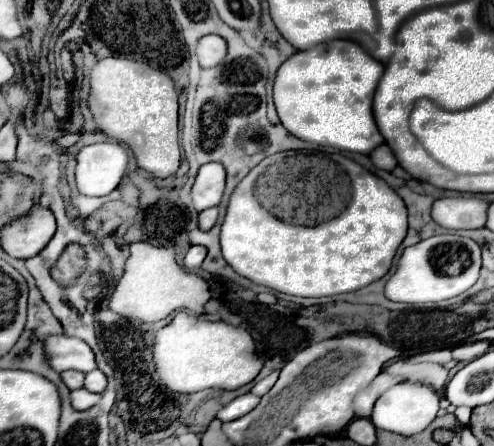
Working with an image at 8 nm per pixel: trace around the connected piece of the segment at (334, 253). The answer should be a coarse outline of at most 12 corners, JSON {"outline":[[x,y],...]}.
{"outline":[[340,153],[308,155],[336,195],[316,227],[232,191],[220,245],[242,277],[296,297],[362,289],[390,271],[404,201]]}

